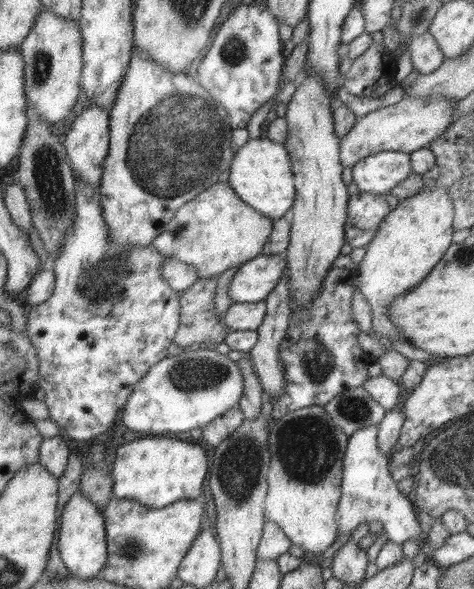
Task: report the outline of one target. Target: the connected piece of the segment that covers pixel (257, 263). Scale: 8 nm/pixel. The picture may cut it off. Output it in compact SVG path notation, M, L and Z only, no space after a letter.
M285 254L257 255L243 263L229 285L229 296L234 302L256 303L265 301L286 271Z

